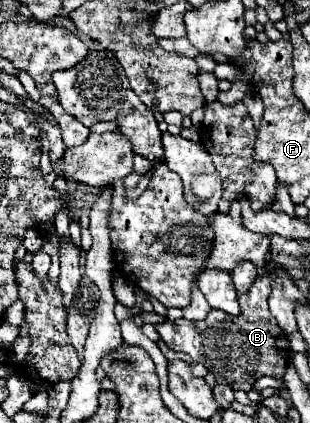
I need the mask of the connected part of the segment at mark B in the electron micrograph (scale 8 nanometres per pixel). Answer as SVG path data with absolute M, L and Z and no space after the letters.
M266 272L262 276L256 276L250 290L238 296L241 309L238 316L230 316L222 310L212 308L208 316L200 322L192 324L186 318L182 318L178 320L178 324L174 324L166 320L162 324L154 324L154 328L170 350L184 352L194 362L204 364L214 374L218 384L226 384L234 390L248 392L252 390L254 382L262 376L272 376L282 382L292 352L288 346L288 338L284 336L282 328L276 324L276 318L268 308L268 296L272 292L274 282L274 274Z

